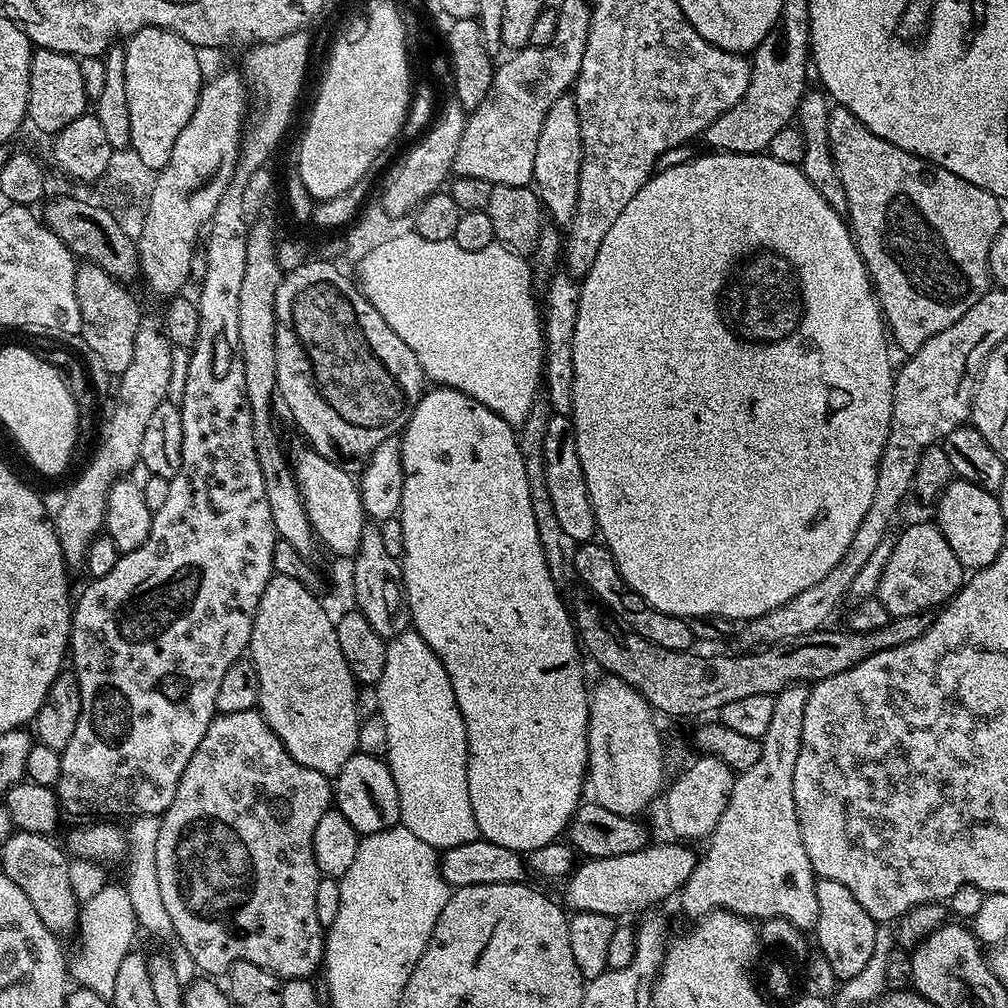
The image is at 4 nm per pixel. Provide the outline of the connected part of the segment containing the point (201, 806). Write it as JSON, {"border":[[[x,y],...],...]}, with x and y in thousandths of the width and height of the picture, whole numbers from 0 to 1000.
{"border":[[[254,702],[220,706],[211,710],[204,728],[200,728],[200,736],[196,736],[196,744],[192,744],[192,752],[185,756],[185,764],[181,764],[181,772],[177,776],[177,784],[173,784],[173,796],[163,805],[159,813],[156,835],[157,878],[161,885],[162,898],[172,916],[174,932],[185,938],[186,945],[199,965],[214,970],[225,965],[232,954],[243,952],[252,954],[252,958],[260,958],[265,964],[271,964],[282,972],[304,972],[318,963],[321,955],[322,918],[315,915],[315,907],[312,907],[312,886],[315,884],[315,875],[319,872],[315,859],[312,855],[310,832],[312,819],[319,813],[331,798],[331,778],[326,771],[315,768],[315,764],[308,764],[292,752],[280,740],[276,728],[268,724],[264,712]]]}

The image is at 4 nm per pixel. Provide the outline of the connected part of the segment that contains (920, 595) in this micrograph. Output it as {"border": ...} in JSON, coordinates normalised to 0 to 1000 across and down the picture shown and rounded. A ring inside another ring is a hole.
{"border":[[[928,519],[905,520],[894,532],[890,531],[888,537],[889,541],[875,565],[875,573],[871,577],[869,586],[869,591],[876,603],[880,605],[882,612],[932,604],[951,587],[958,574],[958,564],[952,561],[946,546],[942,546],[942,538],[938,538],[935,526],[929,523]]]}

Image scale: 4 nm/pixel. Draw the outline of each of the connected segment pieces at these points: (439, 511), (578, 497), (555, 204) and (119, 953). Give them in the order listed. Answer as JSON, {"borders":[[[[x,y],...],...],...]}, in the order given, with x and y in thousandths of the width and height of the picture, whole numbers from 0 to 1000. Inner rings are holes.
{"borders":[[[[429,383],[418,393],[415,403],[409,408],[409,414],[405,416],[399,430],[397,438],[399,442],[399,466],[401,477],[399,478],[399,498],[395,509],[399,518],[399,530],[401,531],[401,551],[399,563],[401,564],[401,584],[405,594],[405,610],[411,626],[418,631],[435,649],[438,661],[442,661],[442,669],[446,669],[446,681],[450,681],[450,692],[454,696],[454,704],[458,704],[458,716],[462,716],[462,736],[464,737],[464,779],[466,780],[466,800],[470,804],[470,815],[474,815],[474,823],[479,832],[486,835],[494,835],[494,839],[502,839],[502,843],[510,843],[517,847],[523,847],[534,843],[534,839],[553,836],[561,828],[563,819],[571,807],[571,803],[577,797],[575,785],[581,782],[581,767],[583,765],[583,695],[585,693],[584,680],[579,680],[579,659],[575,656],[577,643],[573,638],[571,620],[567,617],[567,609],[562,595],[559,595],[557,584],[553,583],[550,573],[546,573],[546,565],[542,562],[542,550],[538,550],[538,538],[534,538],[534,522],[530,522],[530,505],[526,502],[526,478],[522,478],[522,458],[518,458],[518,446],[514,436],[513,426],[506,424],[490,407],[478,403],[470,395],[466,395],[460,389],[439,383]]],[[[548,412],[542,423],[540,439],[542,458],[542,482],[546,482],[546,498],[550,498],[550,511],[558,526],[572,538],[583,538],[592,531],[593,525],[587,499],[581,486],[581,474],[577,470],[577,458],[573,458],[573,438],[569,431],[566,412]]],[[[561,93],[550,101],[550,105],[546,105],[542,121],[538,121],[538,133],[534,133],[534,149],[530,149],[528,170],[536,201],[546,218],[548,214],[549,223],[562,224],[569,216],[569,208],[573,204],[573,173],[576,169],[577,125],[570,98]]],[[[106,875],[93,887],[93,891],[82,894],[79,898],[77,914],[77,930],[79,938],[75,945],[69,948],[69,968],[78,979],[93,982],[93,986],[101,986],[101,990],[110,993],[113,986],[113,973],[117,967],[117,957],[127,944],[132,943],[137,926],[137,918],[132,897],[122,876]]]]}

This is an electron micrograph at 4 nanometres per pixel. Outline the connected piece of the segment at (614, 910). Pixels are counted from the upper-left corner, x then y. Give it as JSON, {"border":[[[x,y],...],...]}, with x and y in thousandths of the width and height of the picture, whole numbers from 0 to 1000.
{"border":[[[675,835],[667,837],[644,836],[642,841],[633,843],[629,847],[613,847],[609,851],[586,851],[572,856],[567,862],[567,868],[563,870],[560,881],[559,896],[563,898],[568,906],[588,905],[589,907],[601,907],[608,911],[627,911],[630,905],[639,905],[646,897],[655,897],[662,889],[670,890],[678,881],[679,876],[685,871],[692,852],[692,845],[689,840],[680,839]]]}

